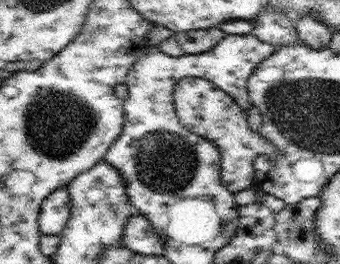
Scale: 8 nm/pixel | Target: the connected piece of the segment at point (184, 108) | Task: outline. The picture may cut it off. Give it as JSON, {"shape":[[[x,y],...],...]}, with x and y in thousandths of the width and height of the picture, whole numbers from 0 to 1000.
{"shape":[[[538,292],[518,311],[515,428],[535,473],[588,523],[606,523],[650,587],[650,682],[688,735],[715,716],[744,712],[750,686],[747,606],[782,591],[800,606],[815,591],[815,557],[791,542],[765,504],[741,496],[718,417],[685,367],[653,345],[609,299]]]}

